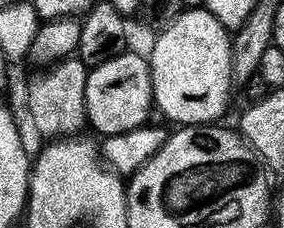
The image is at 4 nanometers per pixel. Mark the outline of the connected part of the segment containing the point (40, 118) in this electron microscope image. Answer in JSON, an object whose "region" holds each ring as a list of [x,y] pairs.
{"region":[[[67,56],[61,61],[47,65],[43,74],[38,74],[26,86],[24,101],[32,110],[35,123],[47,139],[57,140],[63,136],[78,136],[86,126],[86,75],[88,67],[81,58]]]}

